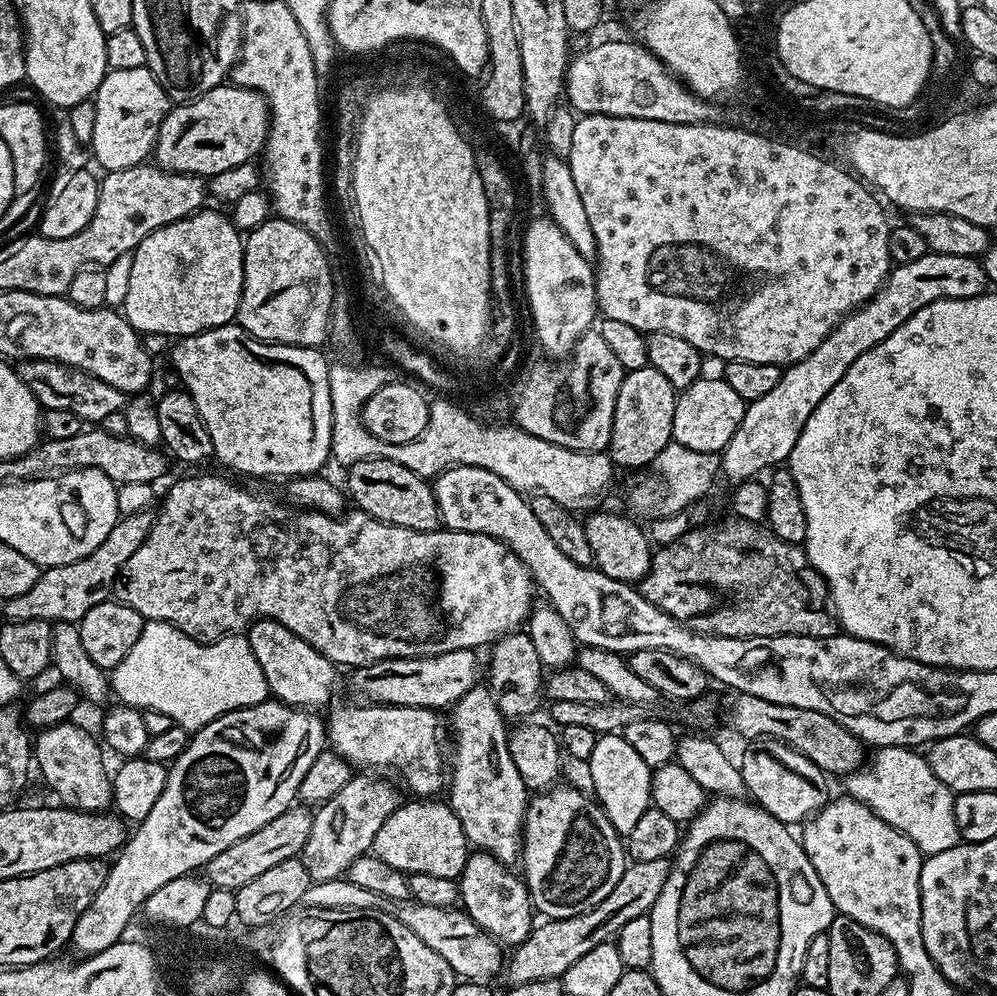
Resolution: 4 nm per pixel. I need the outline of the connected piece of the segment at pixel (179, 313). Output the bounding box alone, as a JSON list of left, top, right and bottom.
[122,210,244,336]

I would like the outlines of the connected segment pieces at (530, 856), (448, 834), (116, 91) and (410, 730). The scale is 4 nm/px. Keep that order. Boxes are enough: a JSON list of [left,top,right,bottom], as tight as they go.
[[522,786,626,910],[375,798,470,880],[90,66,170,173],[326,706,440,794]]

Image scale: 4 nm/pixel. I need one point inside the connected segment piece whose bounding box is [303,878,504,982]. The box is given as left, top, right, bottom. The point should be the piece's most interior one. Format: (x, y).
(455, 937)

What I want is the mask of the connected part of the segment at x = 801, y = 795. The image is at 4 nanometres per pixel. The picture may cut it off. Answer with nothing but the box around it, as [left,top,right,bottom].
[742,738,825,826]

